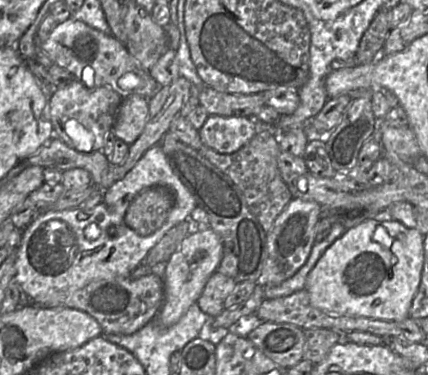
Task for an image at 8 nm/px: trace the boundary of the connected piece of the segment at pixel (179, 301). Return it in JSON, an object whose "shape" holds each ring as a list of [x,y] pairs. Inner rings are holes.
{"shape":[[[211,228],[198,230],[182,241],[179,249],[165,264],[162,278],[164,302],[154,318],[161,326],[168,328],[176,324],[187,309],[197,301],[211,275],[218,270],[222,255],[222,241]]]}

